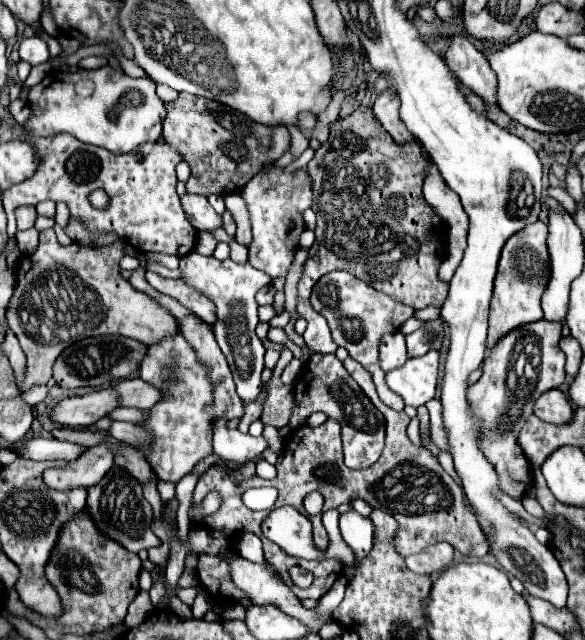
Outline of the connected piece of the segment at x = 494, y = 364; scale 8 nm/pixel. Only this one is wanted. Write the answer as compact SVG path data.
M537 320L533 324L513 328L503 338L499 338L499 342L489 350L483 362L483 376L469 388L469 402L473 404L473 412L481 416L481 424L483 424L481 450L485 452L489 462L493 462L499 474L503 492L519 500L531 488L531 480L529 480L529 460L525 458L521 448L517 448L517 428L521 428L521 424L525 422L525 416L533 412L533 404L537 396L541 392L557 388L565 380L565 370L563 370L565 356L559 350L559 338L561 338L561 324L549 324L547 320Z

